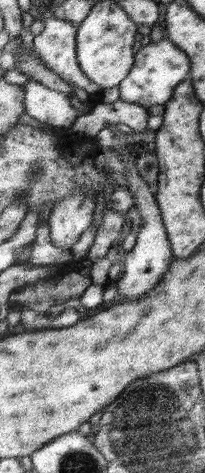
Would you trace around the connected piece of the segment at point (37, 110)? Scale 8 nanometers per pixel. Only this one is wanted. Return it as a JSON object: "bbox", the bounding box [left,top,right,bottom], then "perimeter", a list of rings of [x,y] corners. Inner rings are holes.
{"bbox":[24,80,79,128],"perimeter":[[[34,80],[24,84],[26,114],[53,128],[69,128],[79,113],[64,92],[52,90]]]}

